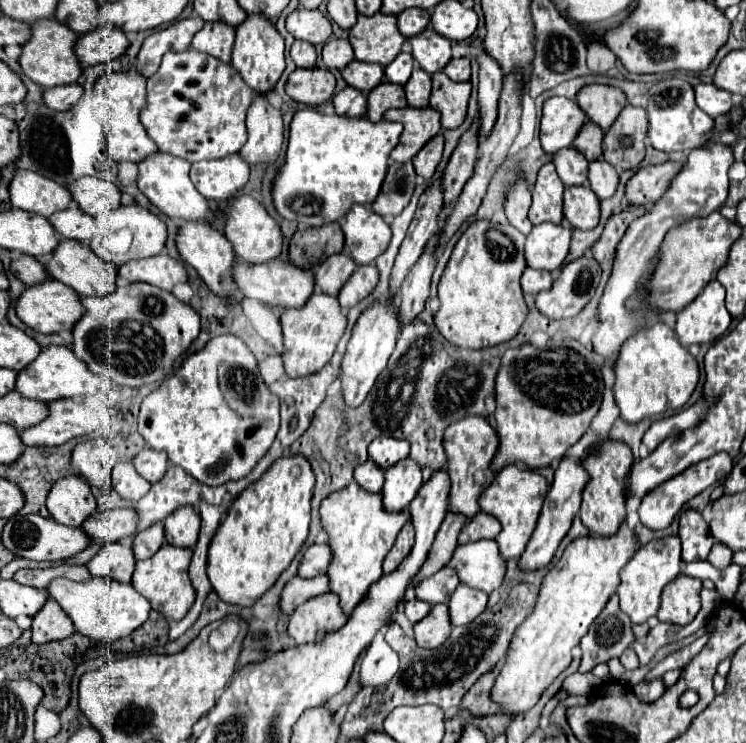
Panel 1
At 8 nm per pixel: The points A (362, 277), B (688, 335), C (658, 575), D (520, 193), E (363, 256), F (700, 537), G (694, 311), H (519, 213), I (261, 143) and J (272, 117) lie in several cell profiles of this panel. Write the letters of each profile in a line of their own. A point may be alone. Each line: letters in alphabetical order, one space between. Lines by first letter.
A
B G
C
D H
E
F
I J

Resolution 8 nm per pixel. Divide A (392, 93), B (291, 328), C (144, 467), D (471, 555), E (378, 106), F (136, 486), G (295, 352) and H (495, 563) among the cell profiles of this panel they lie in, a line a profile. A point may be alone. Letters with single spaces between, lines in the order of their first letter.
A E
B G
C
D H
F

